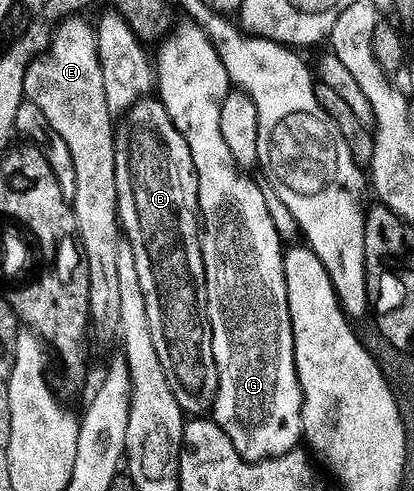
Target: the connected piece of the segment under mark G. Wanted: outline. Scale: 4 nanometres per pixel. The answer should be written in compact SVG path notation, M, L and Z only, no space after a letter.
M177 22L159 44L160 52L154 55L154 79L158 91L160 87L160 102L170 113L182 137L186 137L186 145L190 145L190 157L194 157L194 169L198 177L198 218L202 269L206 281L206 313L210 321L214 365L218 373L216 396L210 415L222 433L230 437L241 457L251 460L272 459L293 450L302 439L300 382L296 380L294 333L290 325L290 305L286 301L285 248L278 229L274 229L274 221L270 221L264 187L247 179L249 176L236 166L219 129L220 107L230 92L226 69L206 32L196 23L183 22Z

